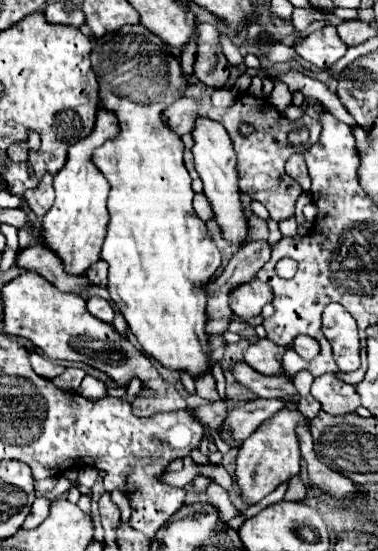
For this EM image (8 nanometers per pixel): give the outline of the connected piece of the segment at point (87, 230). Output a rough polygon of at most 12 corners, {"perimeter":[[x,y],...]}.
{"perimeter":[[100,108],[90,136],[54,176],[44,244],[68,274],[100,258],[108,180],[94,148],[118,136]]}

